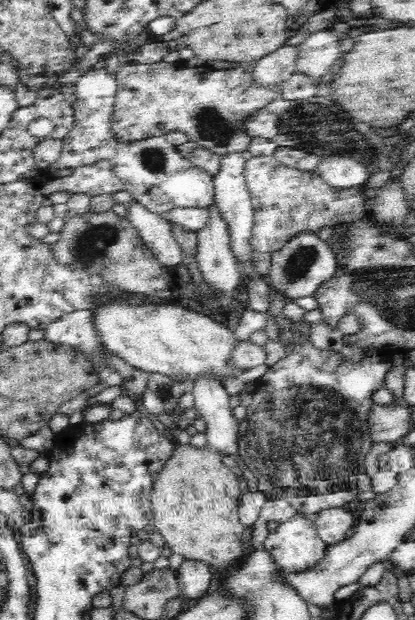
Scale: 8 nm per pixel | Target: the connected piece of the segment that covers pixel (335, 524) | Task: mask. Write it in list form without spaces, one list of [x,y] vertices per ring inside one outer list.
[[[342,507],[324,510],[313,519],[317,525],[319,537],[327,547],[344,542],[354,524],[351,512]]]

